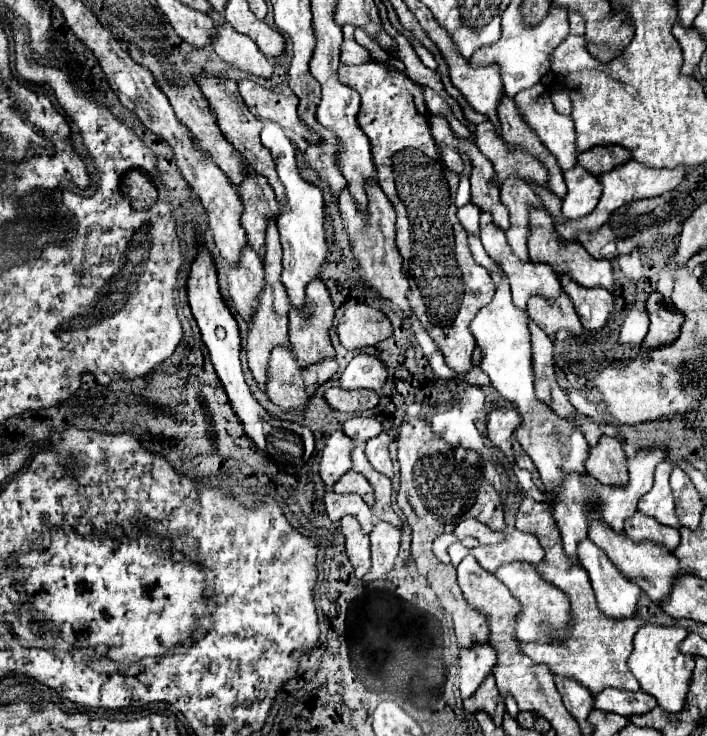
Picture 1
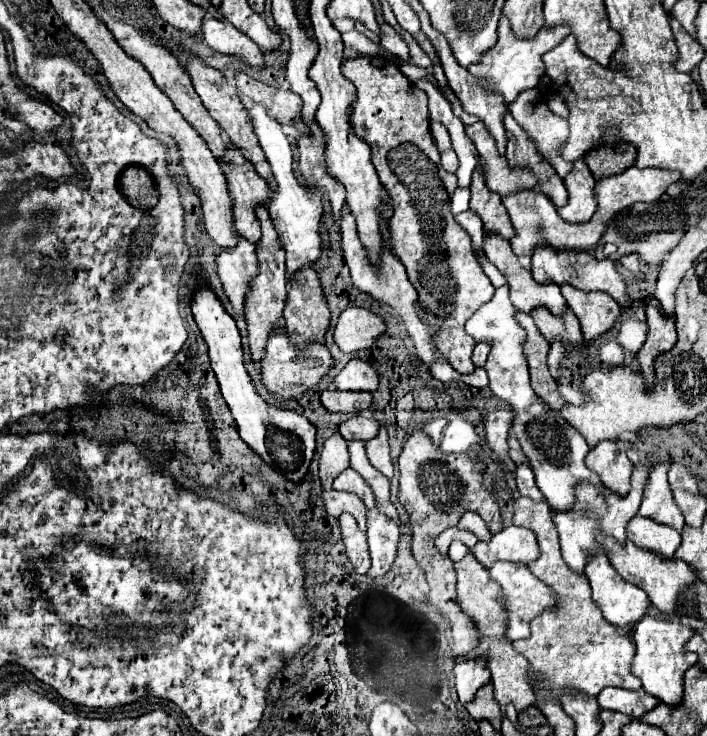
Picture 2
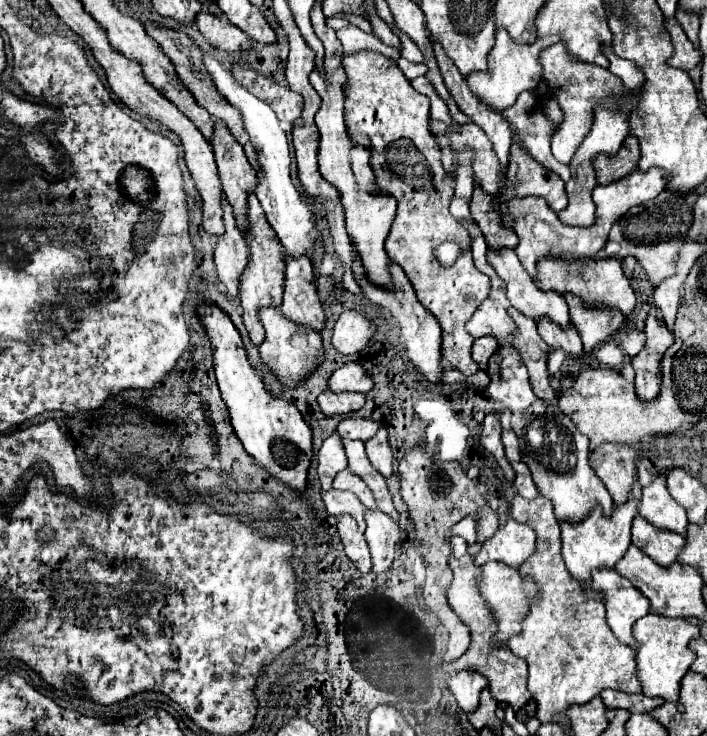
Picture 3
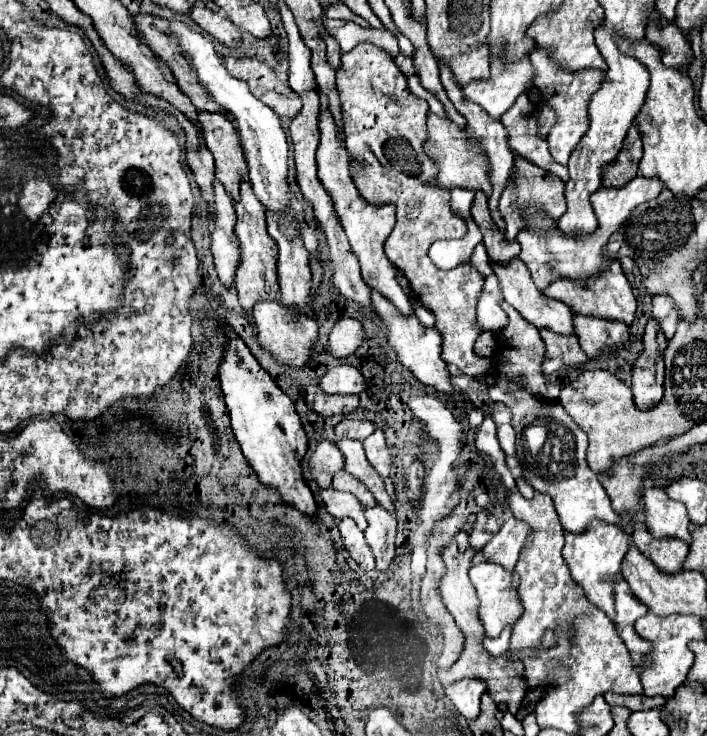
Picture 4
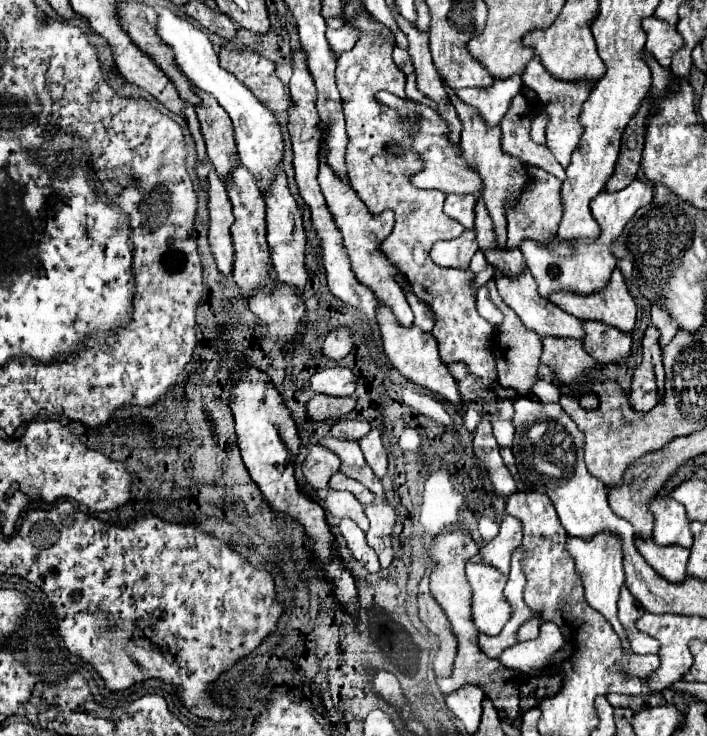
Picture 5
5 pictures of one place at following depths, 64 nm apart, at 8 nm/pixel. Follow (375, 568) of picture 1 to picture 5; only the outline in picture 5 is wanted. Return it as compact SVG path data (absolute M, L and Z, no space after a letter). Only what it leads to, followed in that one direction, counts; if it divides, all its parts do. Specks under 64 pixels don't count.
M374 500L370 506L366 506L366 516L370 520L366 542L378 554L380 568L388 568L394 558L392 550L392 528L396 522L394 508L382 500Z

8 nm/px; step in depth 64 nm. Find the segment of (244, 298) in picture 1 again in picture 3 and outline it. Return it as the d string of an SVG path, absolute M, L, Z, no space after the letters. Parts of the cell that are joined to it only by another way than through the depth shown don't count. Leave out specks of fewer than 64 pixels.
M224 200L224 226L226 226L226 234L220 236L216 242L214 264L216 264L218 280L226 286L228 296L238 298L240 276L248 266L250 256L248 256L248 244L242 232L236 228L236 220L228 200Z

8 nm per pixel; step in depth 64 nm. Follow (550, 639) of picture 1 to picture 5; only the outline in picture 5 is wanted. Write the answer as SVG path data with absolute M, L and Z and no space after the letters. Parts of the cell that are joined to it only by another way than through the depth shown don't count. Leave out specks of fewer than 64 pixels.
M468 564L466 576L472 586L472 620L482 634L496 636L510 620L512 608L504 598L506 576L490 564Z

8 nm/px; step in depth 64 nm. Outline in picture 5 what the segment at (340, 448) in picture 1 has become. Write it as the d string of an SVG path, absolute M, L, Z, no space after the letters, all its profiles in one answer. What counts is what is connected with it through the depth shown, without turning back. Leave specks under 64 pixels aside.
M316 444L316 446L310 450L310 454L306 456L302 470L304 470L306 480L308 480L316 490L328 488L330 476L340 470L340 458L338 458L332 450Z

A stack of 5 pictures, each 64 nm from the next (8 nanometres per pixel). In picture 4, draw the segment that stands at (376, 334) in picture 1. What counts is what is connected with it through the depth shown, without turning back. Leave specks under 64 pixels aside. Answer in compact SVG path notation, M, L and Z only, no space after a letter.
M342 316L330 334L330 350L336 358L346 358L358 350L364 340L364 328L356 318Z

